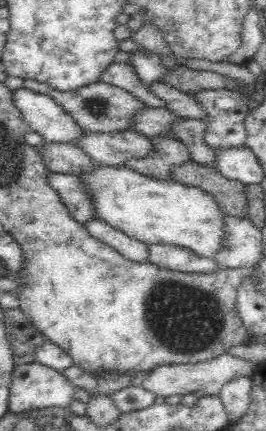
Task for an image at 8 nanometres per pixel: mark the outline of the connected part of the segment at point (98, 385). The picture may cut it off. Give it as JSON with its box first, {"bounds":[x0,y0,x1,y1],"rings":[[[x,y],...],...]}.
{"bounds":[61,365,135,396],"rings":[[[76,365],[61,371],[61,374],[77,389],[88,391],[90,396],[110,395],[120,389],[135,385],[126,374],[104,374],[102,377],[84,372]]]}

